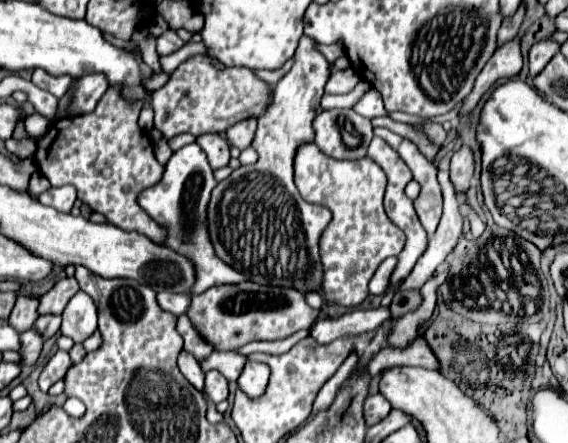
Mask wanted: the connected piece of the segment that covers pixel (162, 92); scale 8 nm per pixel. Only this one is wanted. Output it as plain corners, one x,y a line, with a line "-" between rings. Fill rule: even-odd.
206,55
192,57
184,61
170,77
170,81
154,93
154,127
164,133
166,139
180,135
180,133
224,133
226,127
238,123
238,119
260,115
270,105
270,87
254,77
254,73
246,67
230,67
224,71
214,69
210,63
206,63

